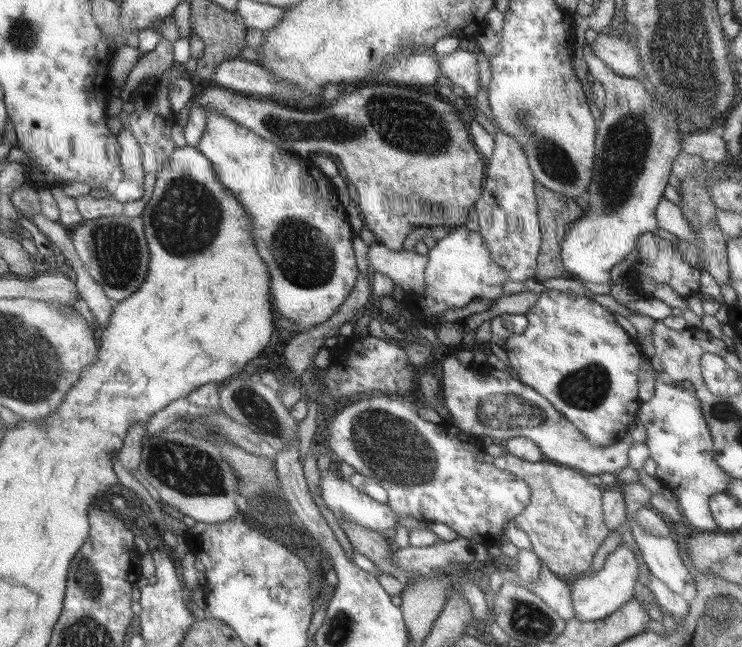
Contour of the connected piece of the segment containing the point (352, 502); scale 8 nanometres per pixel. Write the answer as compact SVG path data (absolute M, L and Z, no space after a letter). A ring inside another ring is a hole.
M324 470L320 472L320 476L322 479L320 479L320 483L318 484L318 488L320 488L318 496L322 496L324 504L332 510L332 514L334 514L339 521L346 520L346 522L356 522L356 524L360 524L360 526L366 526L366 528L370 528L370 530L387 535L392 534L394 529L398 526L397 515L390 505L382 504L378 502L377 499L370 498L370 495L359 491L350 482L342 480L340 474L334 474L334 472L330 472L330 470Z

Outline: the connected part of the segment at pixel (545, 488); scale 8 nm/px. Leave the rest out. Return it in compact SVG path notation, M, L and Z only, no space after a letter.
M505 451L494 457L494 466L510 471L531 487L530 504L513 520L530 537L536 556L567 582L588 572L598 546L608 534L602 490L592 486L576 469L548 460L526 462Z

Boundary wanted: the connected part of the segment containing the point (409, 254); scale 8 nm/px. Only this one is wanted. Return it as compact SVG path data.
M380 242L372 243L366 260L373 276L381 275L412 294L426 289L425 269L428 256L413 250L389 250Z

